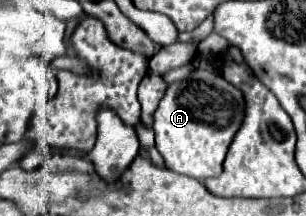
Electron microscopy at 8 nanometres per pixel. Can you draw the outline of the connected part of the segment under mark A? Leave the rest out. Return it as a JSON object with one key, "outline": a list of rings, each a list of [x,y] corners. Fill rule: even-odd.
{"outline":[[[195,68],[195,72],[187,80],[171,84],[167,88],[167,96],[163,96],[163,100],[159,102],[159,108],[155,112],[155,124],[153,124],[153,130],[157,130],[157,150],[163,156],[167,168],[177,174],[185,174],[185,176],[191,176],[197,180],[219,176],[223,172],[223,162],[225,162],[227,150],[229,150],[237,130],[241,128],[243,118],[245,118],[243,92],[239,88],[235,88],[231,82],[227,82],[223,76],[219,76],[215,72],[211,74],[209,70]]]}

